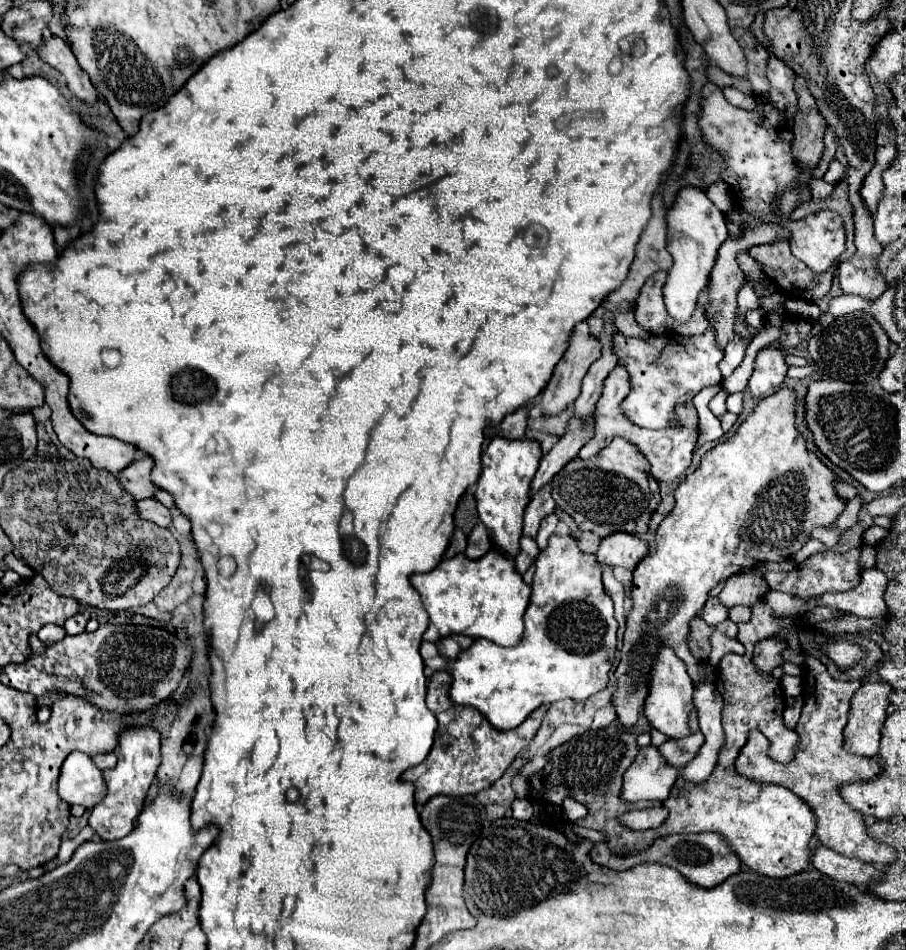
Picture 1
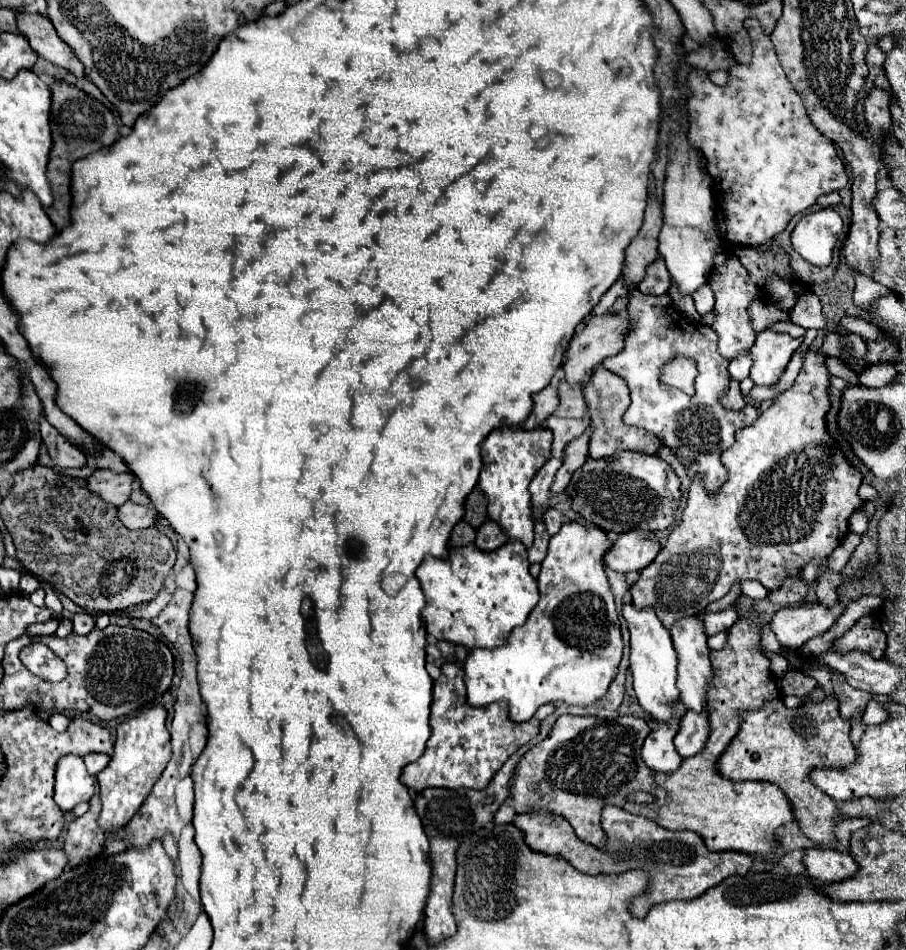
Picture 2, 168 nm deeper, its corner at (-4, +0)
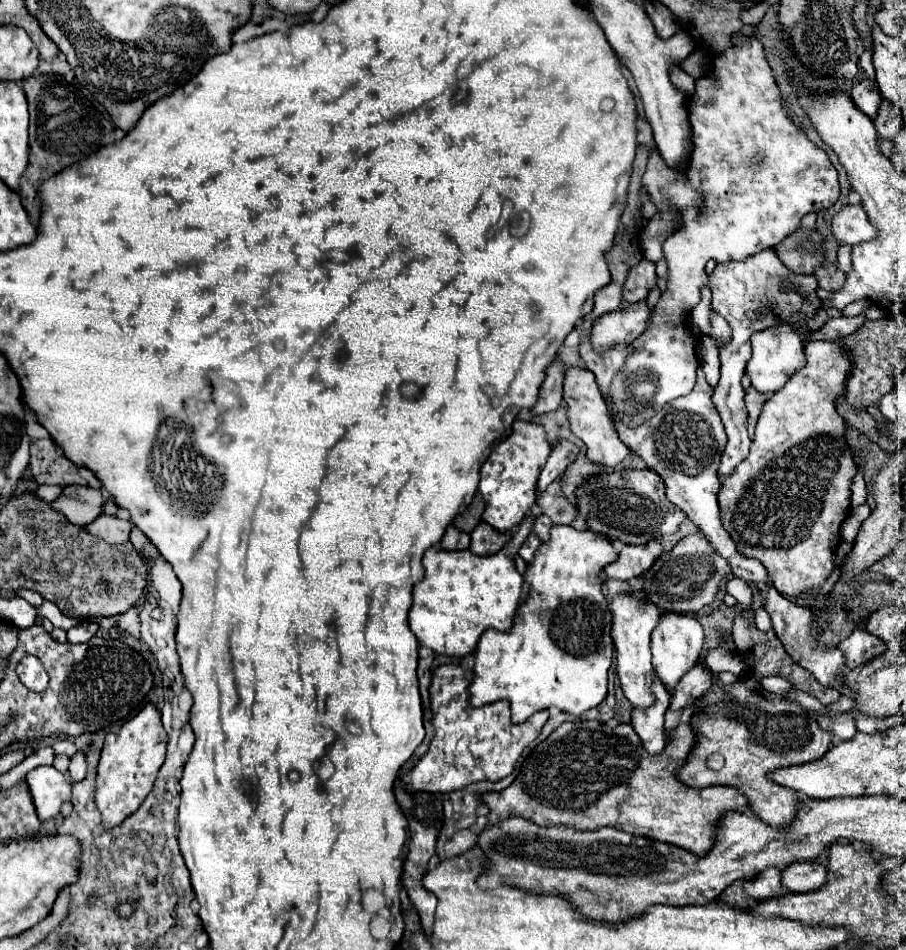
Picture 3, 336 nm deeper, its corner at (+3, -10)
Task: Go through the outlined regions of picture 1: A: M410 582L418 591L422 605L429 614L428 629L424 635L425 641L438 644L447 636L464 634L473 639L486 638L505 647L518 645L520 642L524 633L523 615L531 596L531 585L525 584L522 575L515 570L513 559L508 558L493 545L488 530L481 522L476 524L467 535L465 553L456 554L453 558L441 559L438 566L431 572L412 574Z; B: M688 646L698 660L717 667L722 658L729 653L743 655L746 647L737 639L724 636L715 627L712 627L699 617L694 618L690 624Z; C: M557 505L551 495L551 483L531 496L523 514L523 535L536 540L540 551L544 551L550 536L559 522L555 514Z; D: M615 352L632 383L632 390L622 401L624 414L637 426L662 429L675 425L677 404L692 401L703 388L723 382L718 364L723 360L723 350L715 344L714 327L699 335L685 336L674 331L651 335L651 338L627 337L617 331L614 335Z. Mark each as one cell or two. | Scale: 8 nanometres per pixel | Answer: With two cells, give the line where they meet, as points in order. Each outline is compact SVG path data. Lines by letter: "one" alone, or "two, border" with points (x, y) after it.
A: two, border (494, 546), (477, 559), (470, 559), (464, 554)
B: two, border (717, 629), (710, 637), (711, 649), (706, 662)
C: two, border (554, 513), (550, 513), (539, 524), (535, 538)
D: one

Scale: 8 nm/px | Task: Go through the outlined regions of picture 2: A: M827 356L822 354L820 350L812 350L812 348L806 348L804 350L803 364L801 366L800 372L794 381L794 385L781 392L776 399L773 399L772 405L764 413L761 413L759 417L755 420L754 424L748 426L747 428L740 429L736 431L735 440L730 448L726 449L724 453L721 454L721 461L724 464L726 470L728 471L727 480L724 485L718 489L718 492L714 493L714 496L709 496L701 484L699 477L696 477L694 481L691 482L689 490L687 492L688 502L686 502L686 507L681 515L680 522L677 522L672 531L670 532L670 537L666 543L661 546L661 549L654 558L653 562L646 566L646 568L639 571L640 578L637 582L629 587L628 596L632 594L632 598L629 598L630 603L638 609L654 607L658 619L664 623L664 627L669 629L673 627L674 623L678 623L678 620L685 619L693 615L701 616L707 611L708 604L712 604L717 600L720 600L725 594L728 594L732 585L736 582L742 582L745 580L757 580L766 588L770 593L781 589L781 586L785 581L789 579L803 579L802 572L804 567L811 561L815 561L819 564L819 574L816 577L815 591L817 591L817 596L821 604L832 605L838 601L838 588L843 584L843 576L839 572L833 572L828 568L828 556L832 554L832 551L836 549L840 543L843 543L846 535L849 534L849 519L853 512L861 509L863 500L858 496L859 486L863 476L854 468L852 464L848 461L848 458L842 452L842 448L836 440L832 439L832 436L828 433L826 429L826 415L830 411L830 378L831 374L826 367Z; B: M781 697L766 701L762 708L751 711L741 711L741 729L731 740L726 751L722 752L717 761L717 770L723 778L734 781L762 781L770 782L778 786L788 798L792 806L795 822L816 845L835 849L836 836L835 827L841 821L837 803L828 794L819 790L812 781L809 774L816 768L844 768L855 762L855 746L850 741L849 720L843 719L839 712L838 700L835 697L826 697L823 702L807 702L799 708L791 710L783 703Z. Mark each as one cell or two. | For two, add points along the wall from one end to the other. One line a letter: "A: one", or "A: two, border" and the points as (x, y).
A: one
B: one

